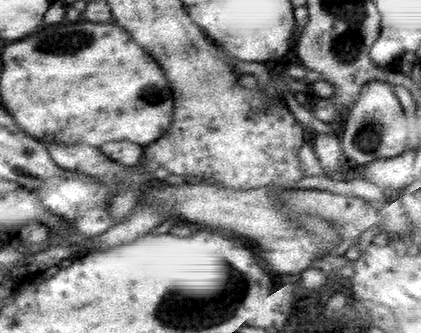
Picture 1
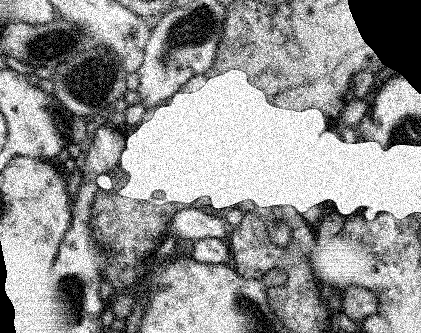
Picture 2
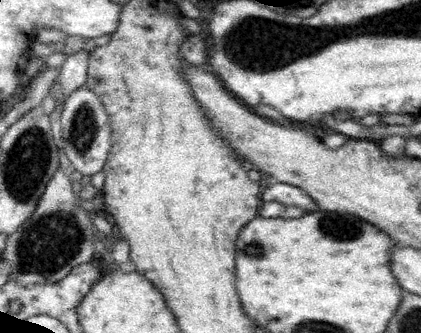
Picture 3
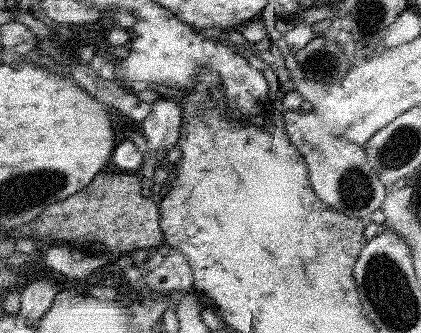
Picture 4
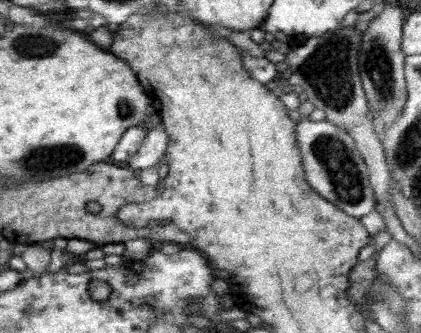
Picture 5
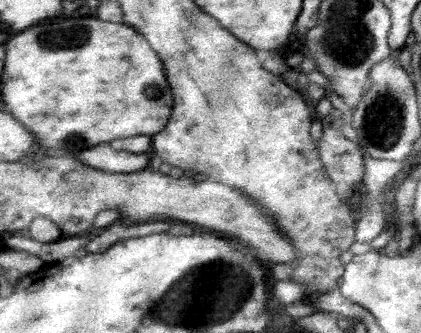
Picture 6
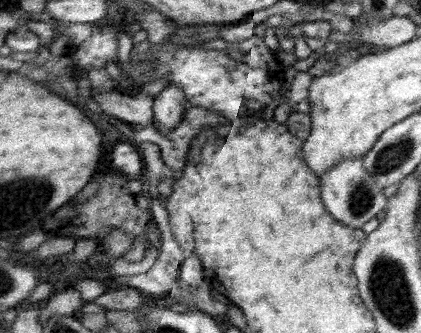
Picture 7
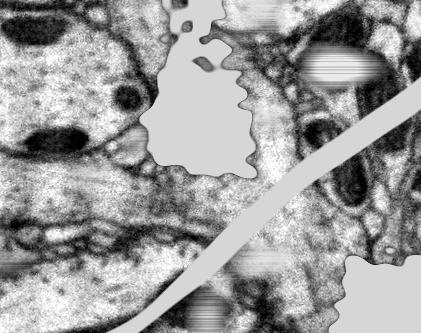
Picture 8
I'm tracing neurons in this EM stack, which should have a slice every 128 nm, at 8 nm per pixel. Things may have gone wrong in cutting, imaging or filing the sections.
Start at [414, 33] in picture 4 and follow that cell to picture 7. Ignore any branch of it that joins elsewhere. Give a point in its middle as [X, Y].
[396, 32]

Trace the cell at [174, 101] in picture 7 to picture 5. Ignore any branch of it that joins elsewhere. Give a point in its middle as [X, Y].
[156, 147]

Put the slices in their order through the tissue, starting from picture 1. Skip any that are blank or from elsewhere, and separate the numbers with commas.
1, 6, 3, 8, 5, 2, 4, 7

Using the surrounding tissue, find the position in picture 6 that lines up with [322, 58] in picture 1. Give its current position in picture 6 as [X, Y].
[333, 50]

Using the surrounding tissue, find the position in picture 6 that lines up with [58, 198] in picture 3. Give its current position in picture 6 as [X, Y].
[347, 91]

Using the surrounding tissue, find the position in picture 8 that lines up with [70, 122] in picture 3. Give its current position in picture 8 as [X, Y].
[362, 173]

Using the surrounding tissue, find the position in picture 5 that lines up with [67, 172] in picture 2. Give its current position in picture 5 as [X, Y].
[244, 27]

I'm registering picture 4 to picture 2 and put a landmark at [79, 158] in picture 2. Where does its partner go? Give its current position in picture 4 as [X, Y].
[253, 54]

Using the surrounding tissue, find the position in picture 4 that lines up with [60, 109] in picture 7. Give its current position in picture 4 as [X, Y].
[63, 107]

